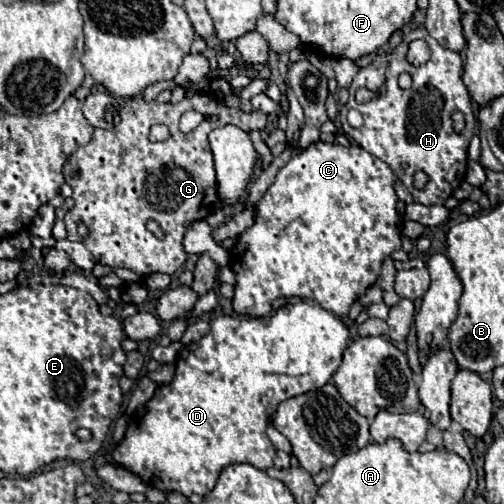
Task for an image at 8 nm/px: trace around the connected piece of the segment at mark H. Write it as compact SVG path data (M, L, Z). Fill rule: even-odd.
M416 28L404 36L402 44L392 54L378 52L374 62L368 64L366 68L362 68L354 76L354 82L348 88L348 92L350 92L350 100L346 106L340 108L340 120L342 120L342 128L344 128L346 136L350 140L354 138L354 142L360 148L364 148L368 154L384 160L396 172L396 176L402 180L402 184L410 190L410 194L414 196L414 202L444 204L466 178L466 164L468 164L466 152L468 152L468 144L476 132L476 118L472 112L472 100L470 100L466 86L462 84L462 58L460 58L460 54L440 46L426 32L426 28ZM416 38L424 40L428 44L428 48L432 50L430 60L426 64L420 64L420 66L412 66L406 58L408 44ZM402 72L408 72L414 80L412 88L408 88L408 90L398 88L398 74L402 74ZM360 86L366 86L370 90L382 90L384 94L372 102L356 104L354 92ZM350 108L358 110L364 116L362 128L352 128L346 122L346 114ZM456 108L468 108L468 122L466 122L466 128L462 134L456 134L452 130L450 114ZM404 162L408 166L400 174L400 164L404 164ZM416 170L426 172L430 178L424 190L416 190L412 184L412 174Z

